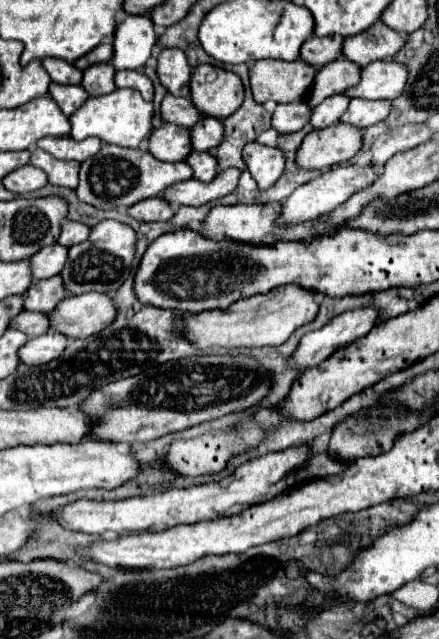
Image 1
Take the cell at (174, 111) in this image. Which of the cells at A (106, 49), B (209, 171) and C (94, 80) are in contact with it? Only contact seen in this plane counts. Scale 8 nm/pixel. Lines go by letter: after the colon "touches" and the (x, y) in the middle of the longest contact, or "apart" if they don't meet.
A: apart
B: apart
C: apart

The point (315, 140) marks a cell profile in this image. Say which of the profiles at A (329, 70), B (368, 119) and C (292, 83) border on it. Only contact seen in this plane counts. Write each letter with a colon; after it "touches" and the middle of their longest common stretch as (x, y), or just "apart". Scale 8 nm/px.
A: apart
B: touches (351, 124)
C: apart

